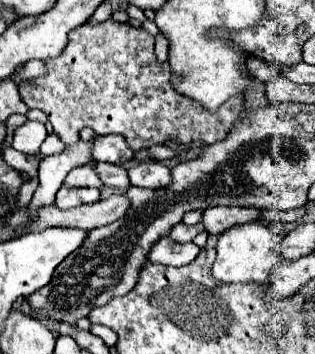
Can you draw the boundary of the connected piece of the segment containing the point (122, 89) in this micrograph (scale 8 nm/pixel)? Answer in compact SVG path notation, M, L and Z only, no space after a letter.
M109 18L107 22L87 20L85 24L69 32L69 42L61 56L45 60L47 72L43 76L19 84L21 100L29 108L43 110L53 126L53 132L67 146L75 144L77 132L85 126L93 128L97 136L121 134L125 136L127 144L133 146L133 150L165 144L169 142L169 138L181 144L189 142L215 144L219 140L225 140L231 126L245 110L245 98L229 98L229 102L225 102L225 106L221 106L217 114L209 114L207 110L203 110L199 102L193 102L191 98L185 98L183 94L177 94L177 90L173 90L173 70L169 70L169 62L159 62L155 58L153 44L155 38L143 28L133 28L131 24L121 24L115 22L113 18Z

